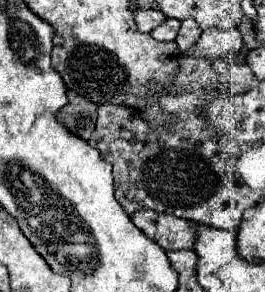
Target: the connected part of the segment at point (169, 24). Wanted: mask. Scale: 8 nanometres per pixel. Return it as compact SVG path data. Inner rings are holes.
M168 18L168 20L164 20L160 26L156 26L152 30L152 38L168 42L168 40L174 40L176 38L176 32L178 30L180 30L180 22L174 20L174 18Z

